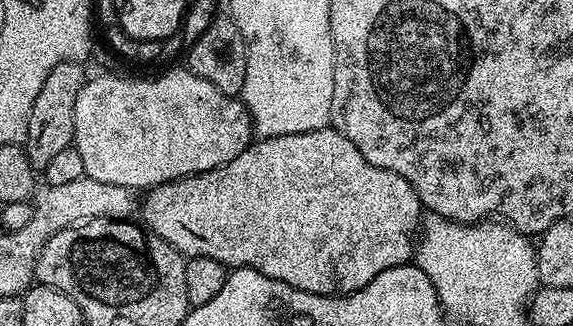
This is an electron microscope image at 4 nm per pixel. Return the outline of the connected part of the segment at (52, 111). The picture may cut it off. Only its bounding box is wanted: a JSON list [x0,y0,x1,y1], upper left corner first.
[25,62,89,171]

